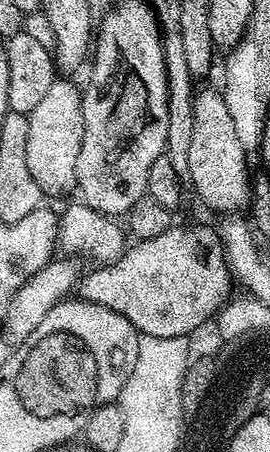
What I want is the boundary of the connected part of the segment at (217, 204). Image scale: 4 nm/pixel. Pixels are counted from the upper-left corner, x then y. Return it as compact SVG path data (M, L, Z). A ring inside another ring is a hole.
M199 89L194 96L194 111L192 112L192 141L189 143L188 171L189 185L194 185L198 198L210 210L219 210L219 215L234 216L245 211L250 205L252 193L252 174L246 171L247 147L240 144L240 136L236 136L236 128L226 111L226 105L217 89Z

